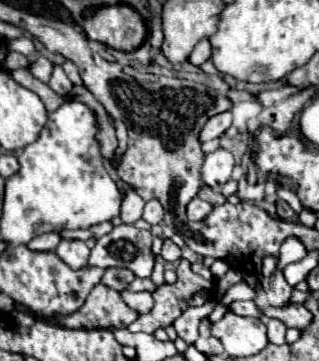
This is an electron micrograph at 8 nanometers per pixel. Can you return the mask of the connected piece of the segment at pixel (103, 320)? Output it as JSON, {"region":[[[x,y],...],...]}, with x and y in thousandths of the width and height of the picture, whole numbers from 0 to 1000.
{"region":[[[307,784],[257,856],[245,856],[232,873],[188,878],[182,895],[219,911],[295,911],[295,906],[326,906],[326,911],[382,911],[401,906],[433,867],[408,856],[370,806]]]}

